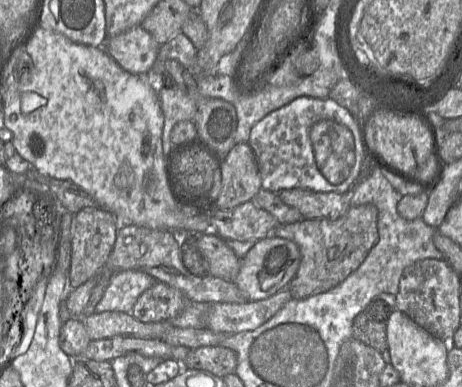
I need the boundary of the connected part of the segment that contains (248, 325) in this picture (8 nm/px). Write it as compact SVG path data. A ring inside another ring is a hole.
M288 289L260 301L247 303L207 303L211 306L206 329L220 333L254 330L267 322L292 300Z

